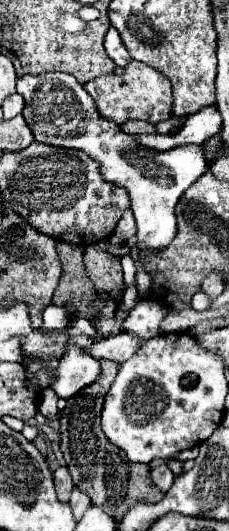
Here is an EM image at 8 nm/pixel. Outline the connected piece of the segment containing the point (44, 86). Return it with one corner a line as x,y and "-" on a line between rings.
65,72
21,76
17,80
17,90
25,98
23,116
37,142
87,152
99,162
105,180
127,188
135,214
137,246
147,252
159,252
169,246
177,234
175,206
195,178
207,170
203,150
195,144
177,146
167,152
153,152
137,146
129,134
121,132
117,122
99,116
93,98

